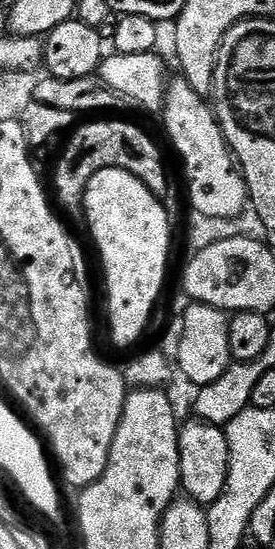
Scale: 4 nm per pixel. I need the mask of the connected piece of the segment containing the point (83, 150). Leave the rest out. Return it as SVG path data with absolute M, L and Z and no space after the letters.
M95 118L92 124L80 123L66 137L67 145L55 164L55 196L58 207L71 216L79 216L83 210L83 195L89 186L89 178L106 168L125 170L133 174L154 196L163 198L167 192L167 168L163 165L163 156L155 145L155 140L143 128L130 124L127 120L115 118Z

